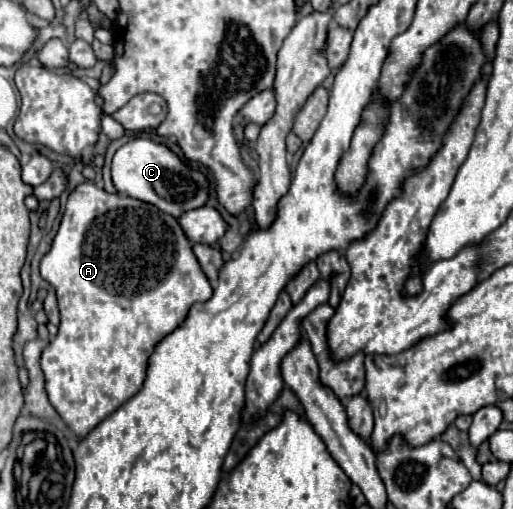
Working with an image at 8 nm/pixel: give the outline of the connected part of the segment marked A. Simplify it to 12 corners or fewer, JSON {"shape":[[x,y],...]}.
{"shape":[[80,183],[40,359],[84,439],[212,287],[178,221]]}

